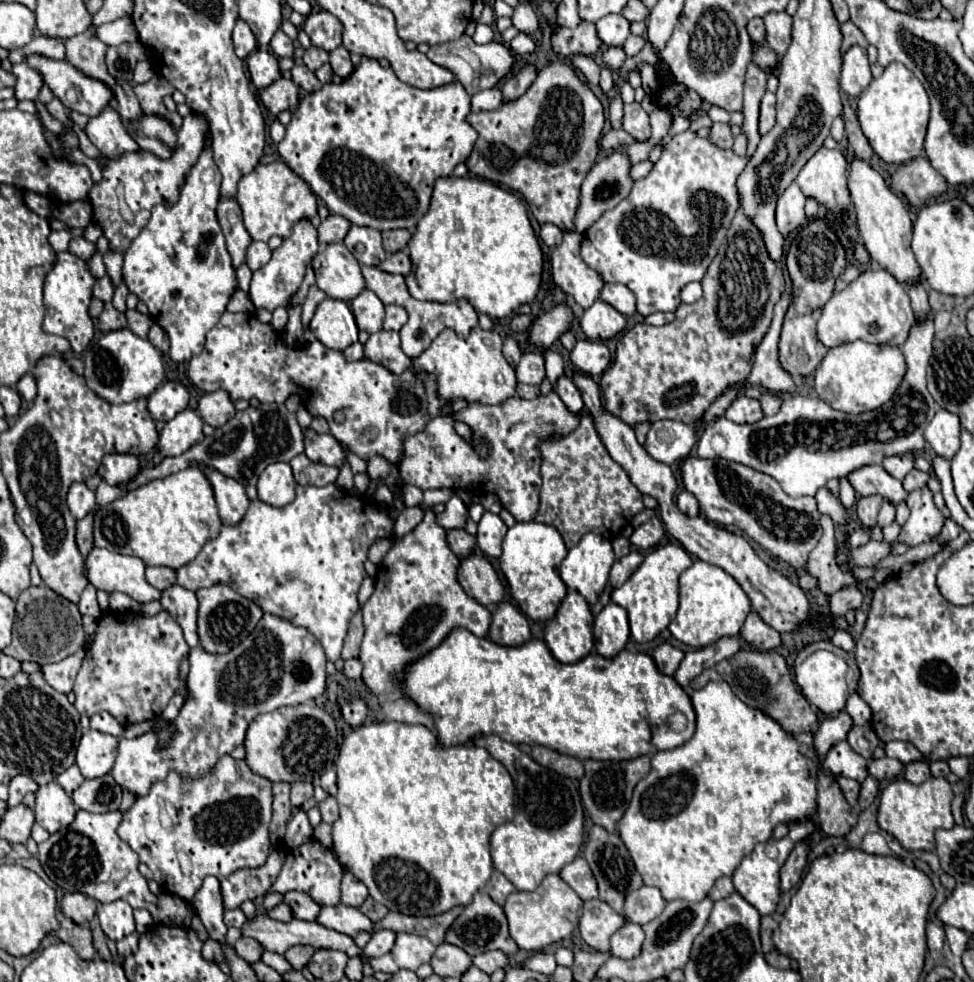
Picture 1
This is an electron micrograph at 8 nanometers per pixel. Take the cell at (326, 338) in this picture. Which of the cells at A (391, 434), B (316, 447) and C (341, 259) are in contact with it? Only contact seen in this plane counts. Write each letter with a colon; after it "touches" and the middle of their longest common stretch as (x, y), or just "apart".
A: touches (328, 347)
B: apart
C: touches (338, 299)

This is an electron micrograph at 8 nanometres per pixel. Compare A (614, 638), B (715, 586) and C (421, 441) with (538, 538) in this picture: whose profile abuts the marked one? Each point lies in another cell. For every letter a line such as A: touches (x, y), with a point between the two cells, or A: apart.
A: apart
B: apart
C: touches (524, 521)

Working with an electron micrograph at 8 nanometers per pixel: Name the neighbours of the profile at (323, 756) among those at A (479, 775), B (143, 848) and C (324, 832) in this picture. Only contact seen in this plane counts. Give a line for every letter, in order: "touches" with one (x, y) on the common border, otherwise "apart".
A: touches (337, 753)
B: touches (256, 773)
C: apart

